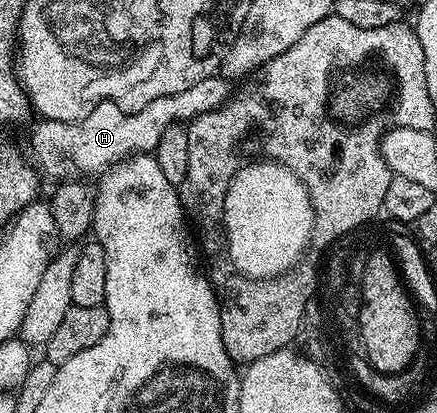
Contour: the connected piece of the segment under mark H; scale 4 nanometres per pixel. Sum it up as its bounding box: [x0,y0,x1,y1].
[31,77,229,181]

